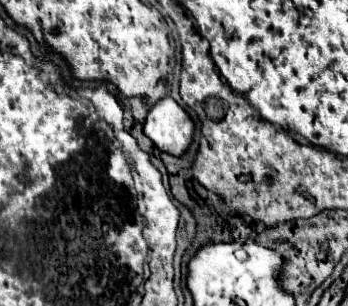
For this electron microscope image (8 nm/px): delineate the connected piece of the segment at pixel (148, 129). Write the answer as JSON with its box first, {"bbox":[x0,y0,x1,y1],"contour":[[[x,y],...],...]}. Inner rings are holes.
{"bbox":[144,97,194,157],"contour":[[[164,97],[150,109],[144,133],[160,151],[182,157],[194,139],[194,123],[172,97]]]}

